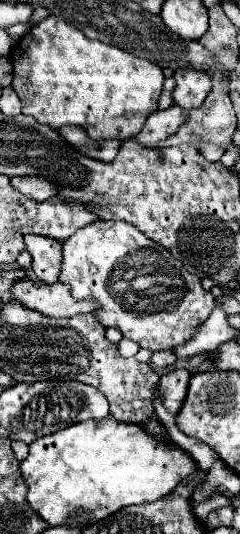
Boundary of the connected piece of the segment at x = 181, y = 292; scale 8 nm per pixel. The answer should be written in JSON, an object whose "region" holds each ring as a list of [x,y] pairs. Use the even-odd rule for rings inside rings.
{"region":[[[95,221],[65,239],[59,281],[71,287],[71,295],[75,299],[97,301],[99,307],[95,315],[103,327],[119,329],[123,337],[149,351],[171,349],[189,341],[195,335],[195,327],[201,325],[201,321],[205,321],[215,307],[215,297],[211,291],[203,289],[197,275],[189,273],[181,261],[169,253],[169,249],[157,245],[127,221]]]}

